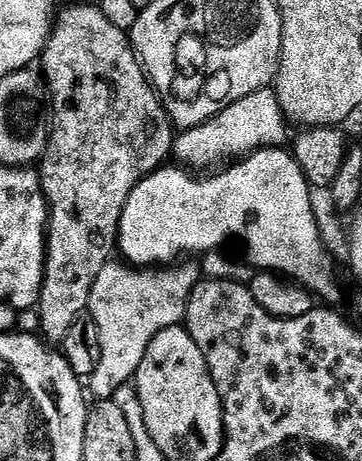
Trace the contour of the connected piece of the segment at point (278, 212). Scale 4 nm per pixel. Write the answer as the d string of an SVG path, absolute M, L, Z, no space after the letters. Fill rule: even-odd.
M266 147L253 151L236 161L230 162L216 173L200 174L181 165L162 165L141 179L139 185L127 197L121 223L117 226L117 245L124 262L138 269L153 269L158 265L173 265L180 255L197 257L207 251L224 248L225 242L234 235L249 246L248 262L262 271L280 273L313 292L322 304L337 305L341 299L341 287L337 284L337 267L325 252L321 240L321 227L313 212L313 195L301 167L288 150Z

